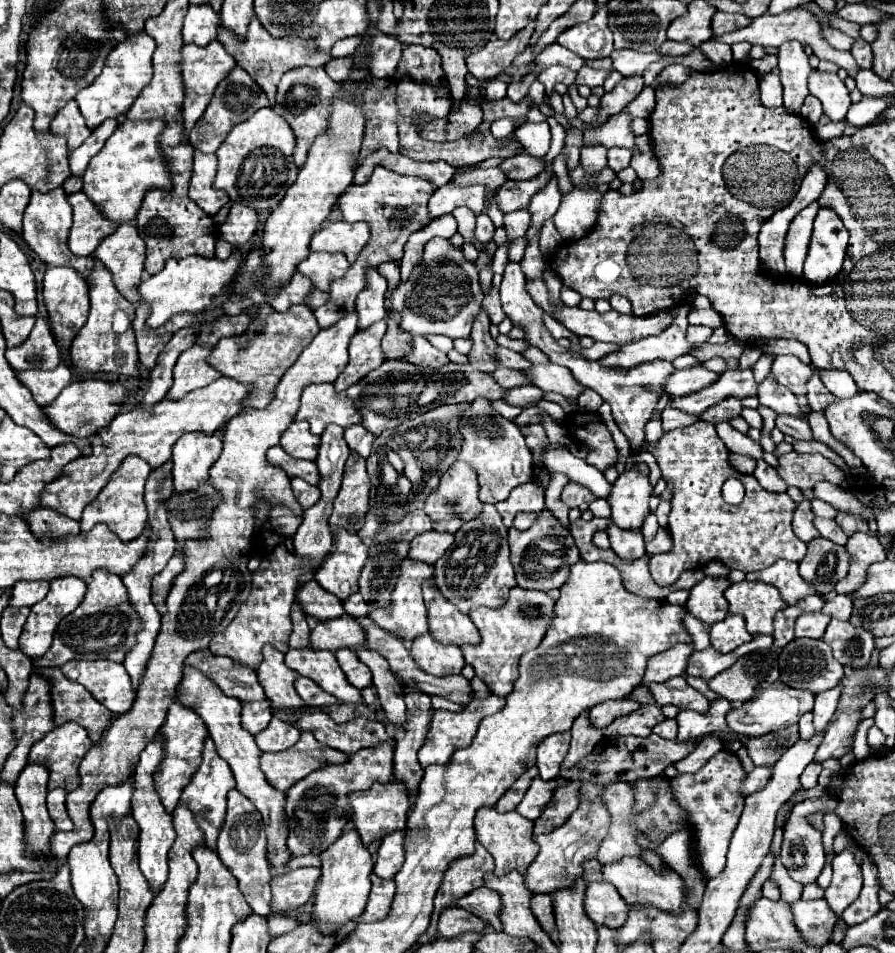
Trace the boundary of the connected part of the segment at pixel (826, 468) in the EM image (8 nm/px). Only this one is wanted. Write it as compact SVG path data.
M785 453L779 457L779 477L787 485L795 485L807 499L813 499L813 485L827 481L835 485L847 479L847 473L839 469L821 454Z

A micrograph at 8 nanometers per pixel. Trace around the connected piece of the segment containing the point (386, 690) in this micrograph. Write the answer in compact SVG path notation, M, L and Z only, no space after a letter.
M363 647L355 649L355 653L373 673L377 697L381 701L385 717L395 727L403 725L405 719L407 719L407 707L405 707L405 701L403 701L403 691L401 691L399 679L395 675L391 675L387 661L381 655L377 655L369 649L363 649Z

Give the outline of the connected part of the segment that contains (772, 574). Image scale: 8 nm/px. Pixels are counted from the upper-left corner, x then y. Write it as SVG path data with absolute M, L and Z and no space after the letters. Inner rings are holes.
M777 559L771 567L763 571L747 573L747 579L765 581L765 583L775 585L779 593L783 595L783 599L787 601L787 605L795 605L799 599L815 593L815 589L807 581L803 581L803 577L799 575L797 563L787 561L787 559Z

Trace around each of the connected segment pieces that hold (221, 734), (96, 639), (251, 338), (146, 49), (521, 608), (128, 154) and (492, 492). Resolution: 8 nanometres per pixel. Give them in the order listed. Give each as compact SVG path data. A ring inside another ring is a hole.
M183 665L183 679L181 679L181 685L177 689L177 701L185 707L191 707L207 725L209 729L209 735L211 739L215 741L215 747L217 747L217 753L229 763L231 771L233 771L233 777L237 781L237 789L255 803L257 811L263 815L263 821L265 821L265 833L267 833L267 847L269 847L269 861L271 861L271 867L275 869L277 875L285 873L285 863L289 861L289 849L285 845L287 841L287 833L283 831L283 809L285 809L285 793L273 789L263 771L259 769L259 747L253 739L251 733L247 733L243 727L241 727L241 701L235 699L235 697L227 697L223 695L223 691L219 691L219 687L207 677L203 675L199 669L191 667L191 665Z
M95 571L93 581L87 587L85 599L79 607L61 619L53 635L53 643L43 657L35 657L35 667L61 667L73 659L111 659L123 663L125 653L135 643L135 633L139 631L139 617L129 609L129 599L125 585L119 575L109 571Z
M265 305L259 309L259 319L253 321L247 333L243 333L239 339L237 337L221 339L207 361L225 377L233 377L241 383L253 383L255 387L251 395L245 399L245 405L253 409L263 409L271 403L275 387L283 373L295 363L303 347L307 347L307 343L311 343L311 339L317 333L319 333L317 319L307 305L293 305L285 313L277 313L271 305Z
M145 31L131 33L123 43L115 45L115 49L107 57L107 67L103 67L99 79L95 79L89 87L85 87L83 91L79 91L79 95L75 95L75 101L89 129L95 129L109 117L119 117L129 111L133 101L139 97L143 87L153 77L153 69L151 69L153 51L155 51L155 41Z
M513 587L505 607L473 607L469 611L471 621L481 633L481 641L477 645L463 645L461 651L465 663L475 669L475 675L487 683L491 693L507 697L513 691L513 685L519 677L519 659L525 651L535 649L543 641L543 635L553 619L553 609L555 601L547 593ZM505 667L507 671L503 671Z
M165 119L131 121L121 123L115 133L107 139L103 149L89 161L83 175L83 193L99 207L101 215L113 223L127 223L137 217L141 201L151 189L173 187L171 171L167 169L167 159L163 157L163 147L159 143L165 129Z
M475 399L471 403L471 407L463 413L463 417L469 417L469 423L461 423L461 425L467 425L463 427L463 447L461 447L461 453L459 453L459 459L467 461L469 465L475 467L477 475L479 475L479 499L483 503L499 503L503 499L507 499L507 495L517 487L517 485L523 485L523 483L529 483L531 481L531 469L533 469L533 455L531 455L531 449L525 447L525 439L523 439L523 433L519 431L519 427L507 419L503 419L501 415L497 415L493 409L491 409L491 401L487 399Z

